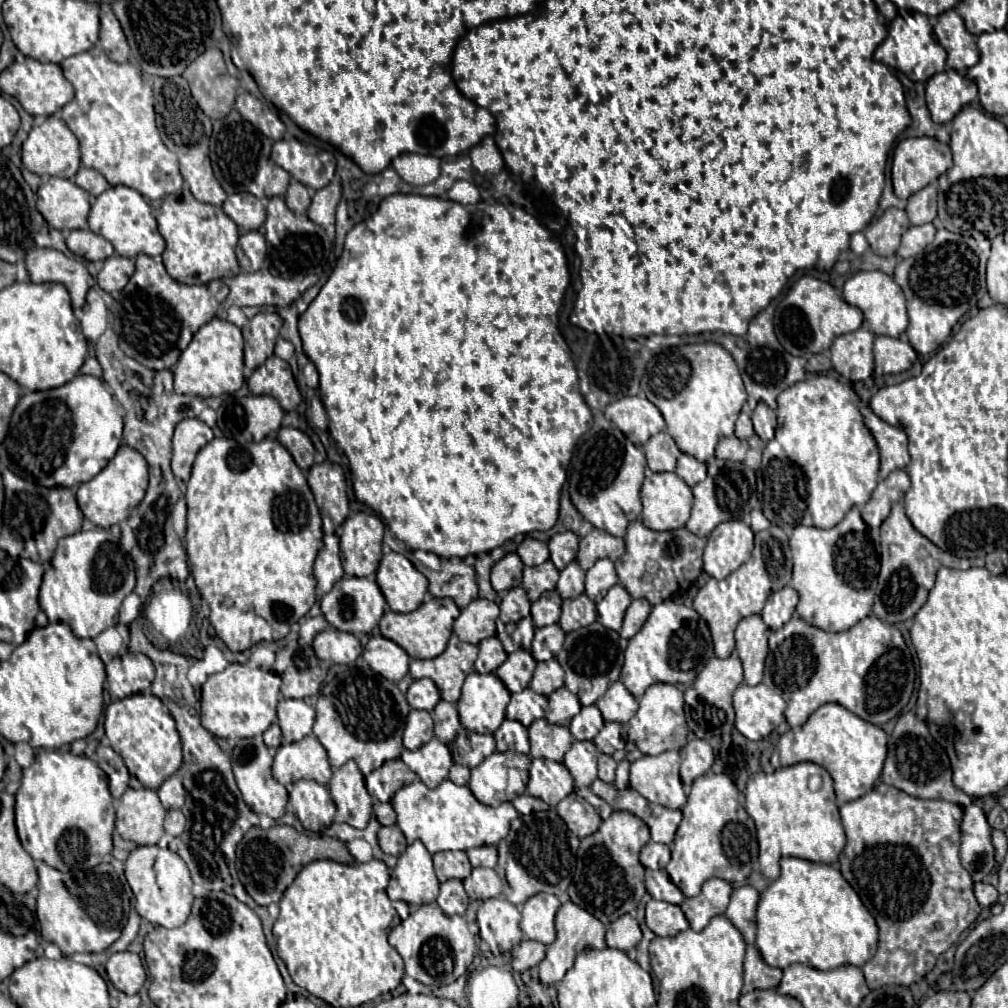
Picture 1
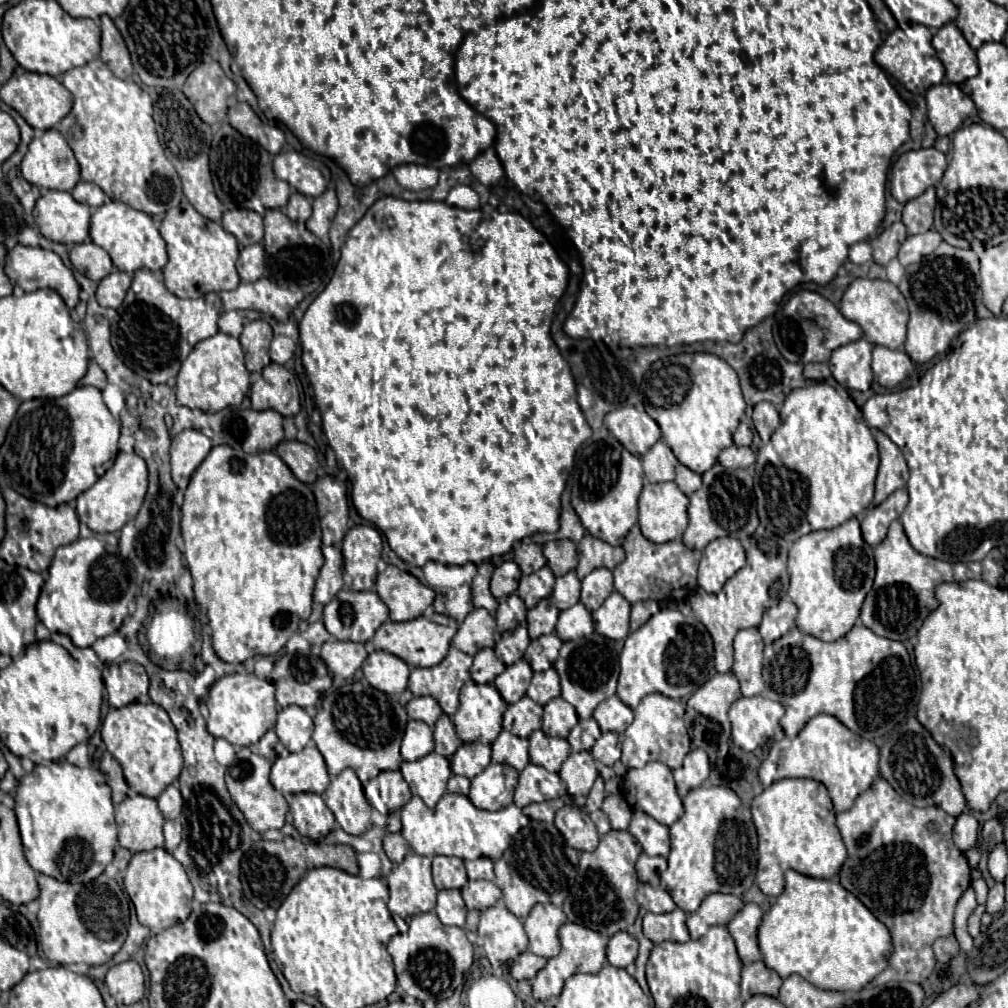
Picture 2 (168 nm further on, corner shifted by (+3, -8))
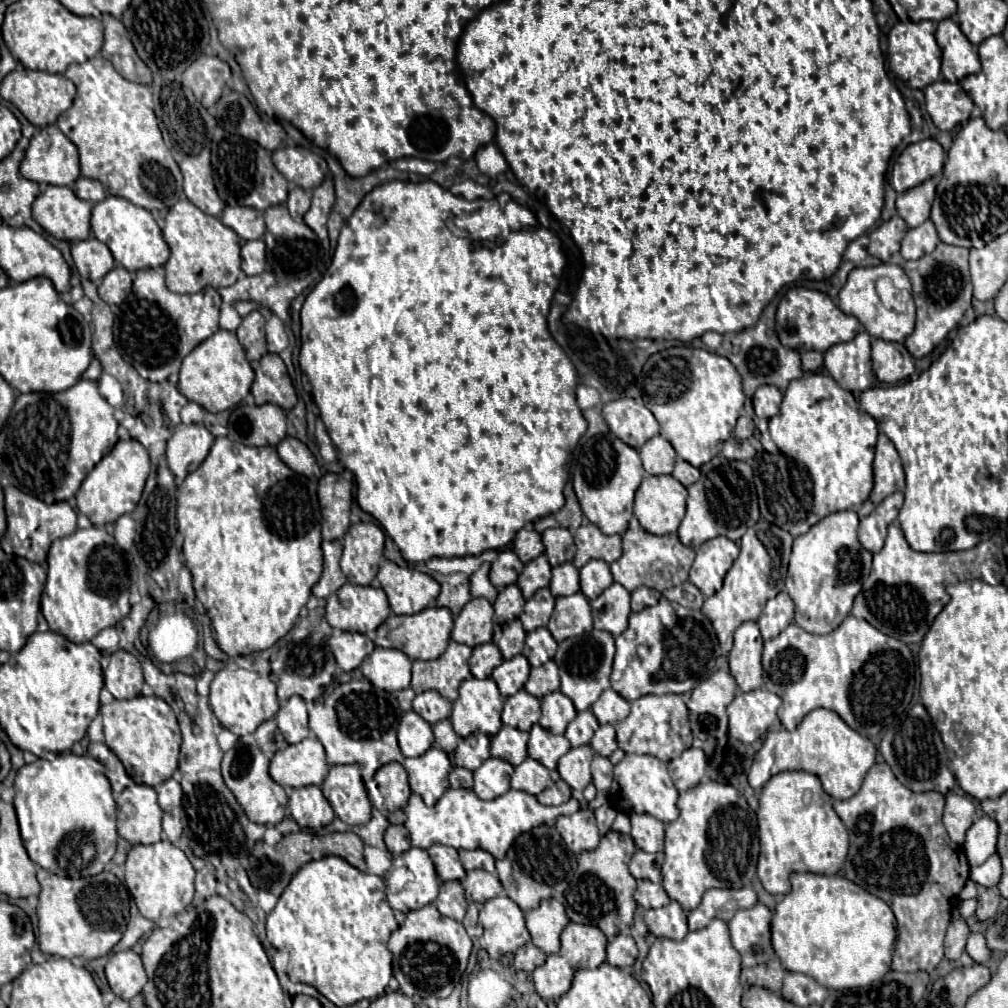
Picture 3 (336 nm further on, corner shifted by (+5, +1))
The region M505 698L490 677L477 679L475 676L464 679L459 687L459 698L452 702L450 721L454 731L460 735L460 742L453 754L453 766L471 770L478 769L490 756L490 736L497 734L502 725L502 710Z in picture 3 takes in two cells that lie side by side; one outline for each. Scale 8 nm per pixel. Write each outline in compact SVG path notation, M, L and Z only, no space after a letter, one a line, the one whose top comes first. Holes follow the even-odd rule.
M490 677L464 679L459 687L459 698L452 702L450 721L460 738L472 733L495 735L504 725L502 710L505 698Z
M472 733L468 737L460 738L458 747L453 754L453 766L471 770L478 769L490 756L490 735Z

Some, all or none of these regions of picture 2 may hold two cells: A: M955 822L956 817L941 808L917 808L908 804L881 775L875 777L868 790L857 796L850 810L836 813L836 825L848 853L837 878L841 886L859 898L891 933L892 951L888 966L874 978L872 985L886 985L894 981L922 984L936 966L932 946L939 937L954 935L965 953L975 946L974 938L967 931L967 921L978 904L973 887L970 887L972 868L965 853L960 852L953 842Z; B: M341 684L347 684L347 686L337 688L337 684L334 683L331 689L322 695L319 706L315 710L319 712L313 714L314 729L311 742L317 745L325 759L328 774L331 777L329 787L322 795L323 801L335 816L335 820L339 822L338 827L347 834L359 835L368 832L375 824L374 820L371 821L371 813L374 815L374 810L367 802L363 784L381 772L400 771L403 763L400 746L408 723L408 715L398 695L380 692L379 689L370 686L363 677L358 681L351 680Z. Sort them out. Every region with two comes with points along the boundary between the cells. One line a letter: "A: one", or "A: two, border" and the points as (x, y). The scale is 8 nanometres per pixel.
A: two, border (970, 887), (960, 896), (955, 904), (953, 912), (954, 934)
B: two, border (331, 778), (343, 769), (350, 767), (362, 784)

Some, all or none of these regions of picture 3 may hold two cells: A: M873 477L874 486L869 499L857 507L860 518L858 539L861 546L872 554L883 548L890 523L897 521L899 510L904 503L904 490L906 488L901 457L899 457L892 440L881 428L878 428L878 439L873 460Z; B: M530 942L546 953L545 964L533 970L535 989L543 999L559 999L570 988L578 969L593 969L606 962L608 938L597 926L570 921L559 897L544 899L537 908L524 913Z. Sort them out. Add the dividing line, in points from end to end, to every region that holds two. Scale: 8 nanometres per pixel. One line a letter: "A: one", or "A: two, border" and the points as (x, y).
A: two, border (903, 492), (901, 490), (894, 490), (868, 514), (860, 518)
B: two, border (570, 921), (560, 932), (558, 951), (548, 956)

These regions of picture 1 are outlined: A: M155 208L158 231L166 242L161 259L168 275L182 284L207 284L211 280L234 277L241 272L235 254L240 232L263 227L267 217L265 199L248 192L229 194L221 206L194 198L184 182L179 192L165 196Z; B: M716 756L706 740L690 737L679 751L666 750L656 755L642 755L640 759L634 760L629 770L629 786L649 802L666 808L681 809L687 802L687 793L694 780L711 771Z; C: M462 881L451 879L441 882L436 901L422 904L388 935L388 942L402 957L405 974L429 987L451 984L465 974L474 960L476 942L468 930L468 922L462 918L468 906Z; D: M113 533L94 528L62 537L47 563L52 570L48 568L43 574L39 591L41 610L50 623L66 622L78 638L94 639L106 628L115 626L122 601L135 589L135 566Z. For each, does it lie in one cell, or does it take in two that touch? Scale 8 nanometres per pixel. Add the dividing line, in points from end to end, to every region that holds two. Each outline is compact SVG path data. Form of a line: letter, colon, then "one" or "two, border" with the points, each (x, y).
A: two, border (221, 206), (222, 210), (240, 231)
B: two, border (679, 750), (680, 762), (678, 773), (682, 789), (686, 793)
C: two, border (436, 901), (437, 905), (446, 914), (461, 916)
D: one

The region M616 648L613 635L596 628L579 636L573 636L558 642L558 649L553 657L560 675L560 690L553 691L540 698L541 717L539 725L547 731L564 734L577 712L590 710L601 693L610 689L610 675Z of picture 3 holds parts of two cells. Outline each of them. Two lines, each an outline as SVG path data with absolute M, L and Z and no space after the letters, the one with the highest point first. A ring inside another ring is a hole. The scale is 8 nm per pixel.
M596 628L579 636L573 636L558 642L558 649L553 657L560 675L560 690L572 699L576 711L590 710L601 693L610 689L610 675L616 648L613 635Z
M557 690L540 698L540 701L539 725L551 733L564 734L578 712L573 706L572 699L564 695L561 690Z

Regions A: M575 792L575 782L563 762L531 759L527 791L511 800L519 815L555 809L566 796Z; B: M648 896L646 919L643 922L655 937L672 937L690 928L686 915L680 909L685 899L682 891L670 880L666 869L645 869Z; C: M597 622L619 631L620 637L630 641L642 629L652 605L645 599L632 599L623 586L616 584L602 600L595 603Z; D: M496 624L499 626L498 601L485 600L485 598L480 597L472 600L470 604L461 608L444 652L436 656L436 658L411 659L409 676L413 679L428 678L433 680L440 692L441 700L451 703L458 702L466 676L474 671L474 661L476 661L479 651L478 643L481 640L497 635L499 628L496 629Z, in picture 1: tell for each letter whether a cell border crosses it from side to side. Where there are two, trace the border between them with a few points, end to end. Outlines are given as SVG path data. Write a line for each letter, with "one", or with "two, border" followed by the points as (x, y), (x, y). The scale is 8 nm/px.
A: two, border (526, 791), (528, 794), (541, 799), (549, 808)
B: two, border (648, 898), (662, 899), (678, 905)
C: two, border (633, 599), (625, 609), (619, 631)
D: two, border (453, 633), (461, 639), (477, 645)

